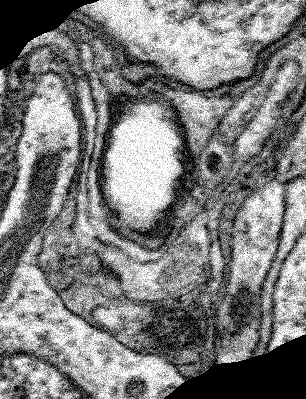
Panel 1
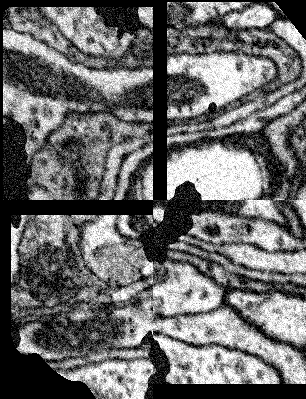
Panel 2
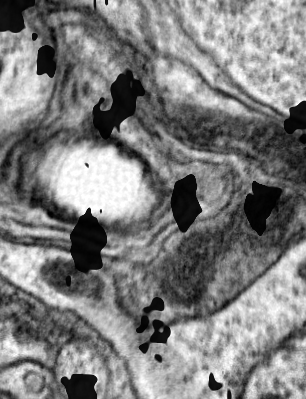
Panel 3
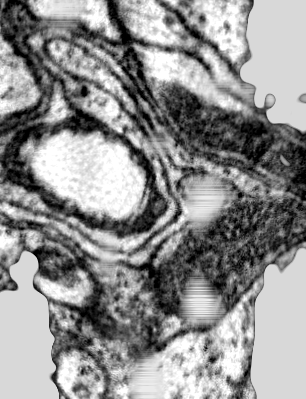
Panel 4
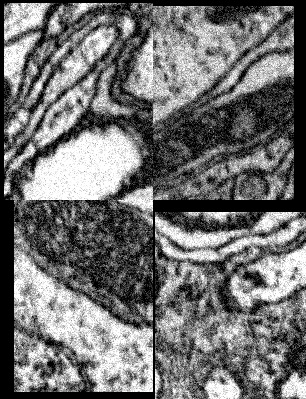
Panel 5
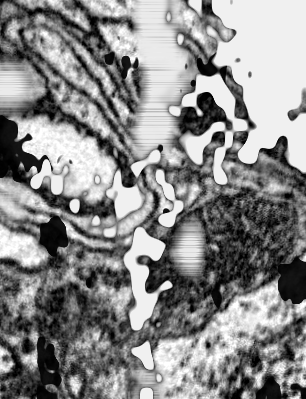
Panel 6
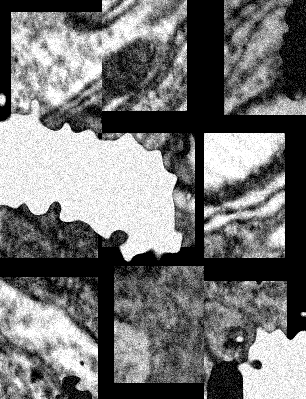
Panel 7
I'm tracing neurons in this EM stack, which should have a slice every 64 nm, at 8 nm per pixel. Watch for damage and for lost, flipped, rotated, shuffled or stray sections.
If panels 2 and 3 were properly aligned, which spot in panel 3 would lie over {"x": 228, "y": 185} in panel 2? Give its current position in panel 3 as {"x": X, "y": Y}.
{"x": 92, "y": 174}

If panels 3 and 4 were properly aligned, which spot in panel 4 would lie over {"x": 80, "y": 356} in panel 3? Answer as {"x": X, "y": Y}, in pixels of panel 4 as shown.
{"x": 81, "y": 361}

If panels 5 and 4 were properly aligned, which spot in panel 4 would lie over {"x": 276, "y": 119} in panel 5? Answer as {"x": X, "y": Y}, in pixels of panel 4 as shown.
{"x": 170, "y": 116}

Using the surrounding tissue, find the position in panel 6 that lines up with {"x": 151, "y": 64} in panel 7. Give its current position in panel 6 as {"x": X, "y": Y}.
{"x": 134, "y": 88}

